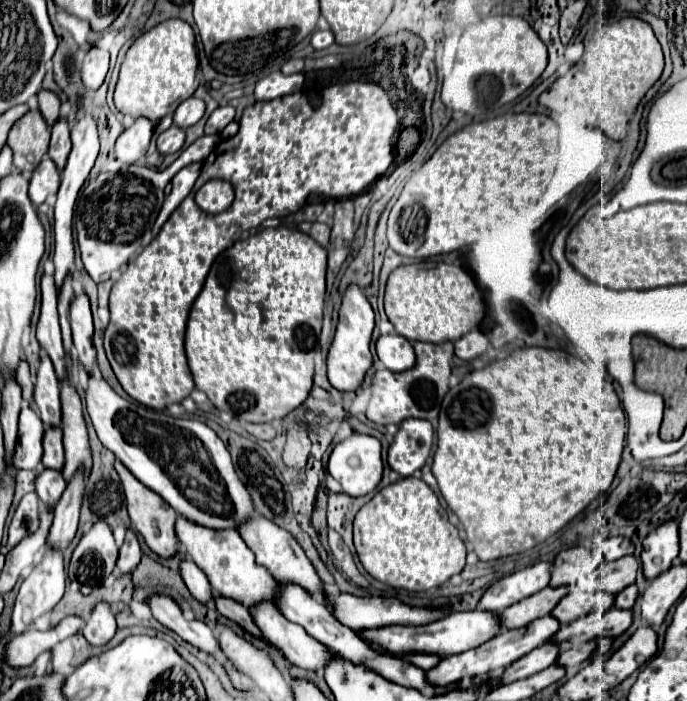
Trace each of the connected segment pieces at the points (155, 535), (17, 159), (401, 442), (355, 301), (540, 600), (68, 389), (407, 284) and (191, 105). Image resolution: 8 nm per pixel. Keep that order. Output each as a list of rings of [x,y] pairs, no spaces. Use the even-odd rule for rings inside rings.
[[[116,459],[114,463],[122,487],[124,487],[124,495],[126,495],[126,503],[128,503],[128,515],[132,519],[132,525],[136,527],[136,531],[146,539],[146,545],[158,553],[160,557],[170,557],[176,551],[176,535],[174,535],[174,519],[176,519],[176,511],[154,491],[150,491],[146,485],[142,485],[130,471],[126,471],[124,463]]]
[[[40,111],[26,113],[20,121],[16,121],[8,135],[8,145],[14,153],[14,167],[26,177],[32,175],[42,157],[48,153],[48,141],[50,129]]]
[[[406,419],[390,445],[390,467],[400,473],[400,477],[410,477],[416,469],[422,469],[432,449],[432,437],[434,429],[430,421]]]
[[[350,285],[342,299],[336,335],[334,335],[330,353],[328,353],[328,379],[334,389],[356,391],[362,385],[366,371],[372,367],[372,353],[370,353],[372,329],[374,329],[372,305],[368,303],[368,299],[362,295],[362,291],[358,287]]]
[[[548,585],[542,591],[538,591],[536,595],[530,595],[526,599],[514,603],[504,613],[500,613],[502,627],[506,627],[506,629],[526,627],[530,621],[548,615],[554,609],[554,605],[558,605],[558,601],[568,591],[570,591],[570,587],[550,587]]]
[[[62,383],[62,431],[66,451],[66,461],[62,467],[64,479],[70,479],[82,463],[86,463],[86,469],[90,471],[90,445],[82,417],[82,403],[70,383]]]
[[[438,263],[436,267],[424,269],[420,265],[402,265],[394,269],[386,283],[384,309],[388,319],[394,323],[396,333],[410,341],[444,343],[456,341],[472,331],[484,317],[486,305],[474,277],[450,263]]]
[[[190,97],[186,101],[182,101],[178,105],[178,109],[174,111],[174,125],[186,129],[186,127],[192,127],[194,123],[198,123],[202,119],[206,111],[206,103],[202,99],[196,99],[196,97]]]

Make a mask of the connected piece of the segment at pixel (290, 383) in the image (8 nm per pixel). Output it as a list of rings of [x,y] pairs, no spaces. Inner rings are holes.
[[[270,227],[270,229],[264,229],[244,241],[236,241],[232,247],[224,249],[210,267],[204,289],[200,291],[200,295],[196,297],[196,301],[192,305],[188,327],[186,327],[186,355],[188,355],[188,365],[192,369],[196,387],[208,395],[208,399],[212,401],[214,407],[218,407],[220,411],[230,411],[240,421],[248,421],[248,423],[270,423],[274,419],[286,417],[290,411],[300,407],[312,389],[314,355],[316,355],[316,345],[318,345],[318,337],[320,337],[320,329],[322,329],[324,295],[326,295],[326,249],[320,247],[310,235],[306,235],[298,229]]]

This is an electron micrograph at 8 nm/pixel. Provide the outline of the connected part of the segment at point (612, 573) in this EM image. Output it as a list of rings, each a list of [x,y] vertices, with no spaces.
[[[626,555],[612,563],[604,563],[598,569],[598,589],[606,593],[620,593],[624,587],[636,581],[638,571],[640,561],[634,555]]]

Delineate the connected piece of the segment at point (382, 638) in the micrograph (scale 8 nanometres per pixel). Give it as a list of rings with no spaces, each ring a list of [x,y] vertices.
[[[474,609],[474,611],[450,613],[434,623],[426,623],[420,627],[390,625],[390,627],[380,627],[374,631],[360,631],[360,635],[366,635],[366,639],[370,639],[376,647],[382,647],[394,655],[404,655],[408,651],[426,651],[426,653],[436,653],[440,657],[448,657],[454,653],[464,653],[468,649],[480,647],[482,643],[490,641],[500,631],[498,623],[500,621],[498,621],[496,613],[484,611],[484,609]]]

